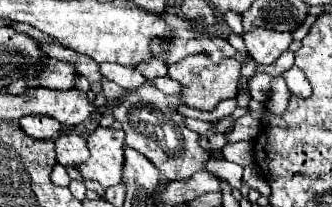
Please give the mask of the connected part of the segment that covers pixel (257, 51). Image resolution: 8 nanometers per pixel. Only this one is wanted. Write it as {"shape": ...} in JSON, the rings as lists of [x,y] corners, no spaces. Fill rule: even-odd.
{"shape":[[[265,27],[243,33],[241,37],[247,45],[249,55],[257,63],[273,63],[293,43],[291,33],[279,33],[279,31],[271,31],[271,29],[265,29]]]}

